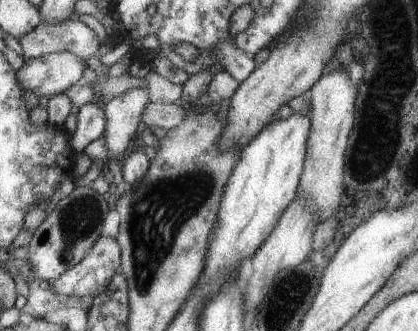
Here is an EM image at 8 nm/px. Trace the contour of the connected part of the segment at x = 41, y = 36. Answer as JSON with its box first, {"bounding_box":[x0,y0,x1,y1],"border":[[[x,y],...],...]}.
{"bounding_box":[18,19,103,61],"border":[[[68,19],[57,25],[41,21],[34,30],[18,40],[25,59],[53,52],[67,52],[85,61],[103,52],[95,32],[78,20]]]}

